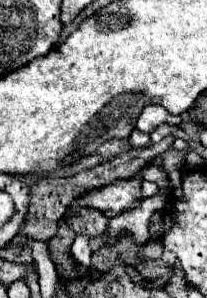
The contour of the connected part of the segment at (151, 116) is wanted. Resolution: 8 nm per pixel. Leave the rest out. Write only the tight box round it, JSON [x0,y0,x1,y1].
[136,104,180,132]

